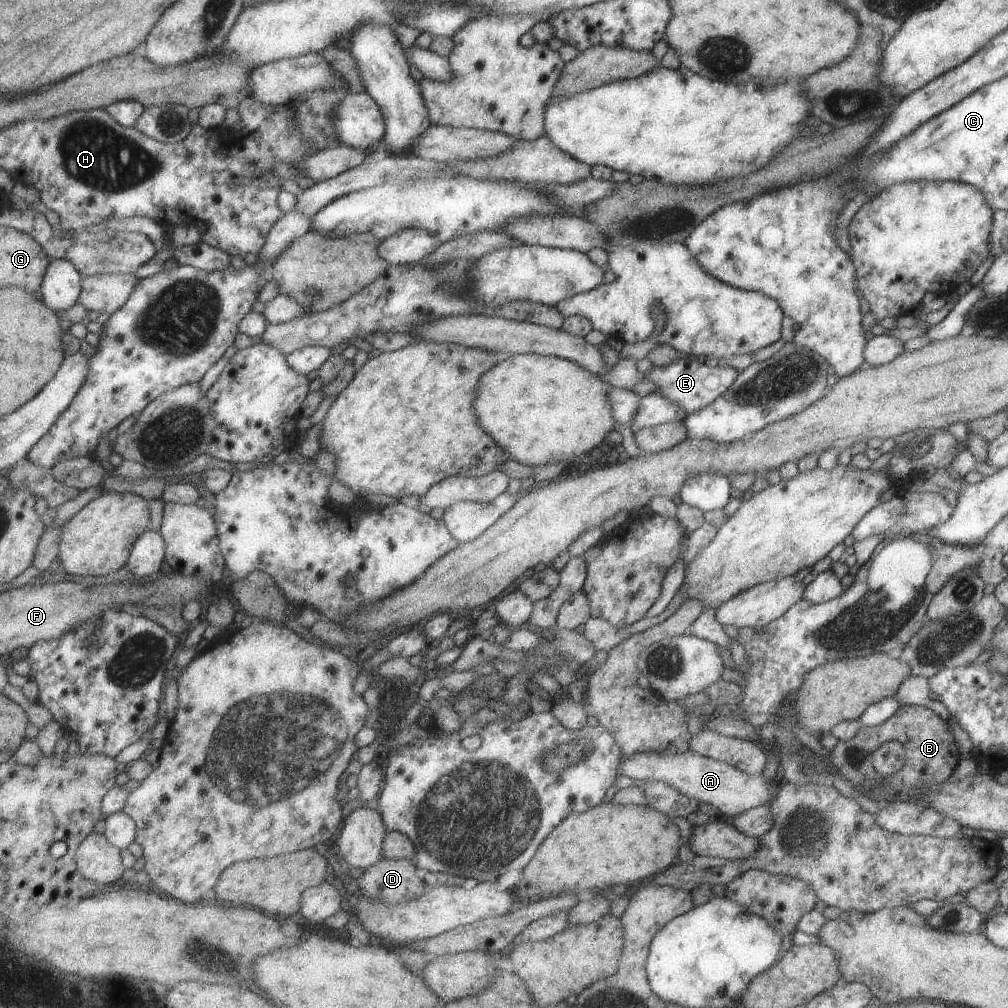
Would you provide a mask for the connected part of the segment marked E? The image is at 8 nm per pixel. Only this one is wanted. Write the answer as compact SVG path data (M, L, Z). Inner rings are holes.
M678 360L665 367L655 367L651 372L644 375L644 380L654 382L657 388L653 393L662 394L666 399L679 405L687 416L690 412L695 412L706 404L712 403L721 393L727 390L737 375L737 370L732 367L709 367L705 363Z

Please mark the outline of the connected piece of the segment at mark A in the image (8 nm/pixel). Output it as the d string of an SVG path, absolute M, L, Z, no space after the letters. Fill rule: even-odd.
M689 748L683 752L673 750L634 752L628 757L623 757L619 769L623 776L644 782L662 782L683 796L698 802L707 802L715 806L719 815L726 816L728 820L747 809L773 800L773 796L769 798L769 793L774 792L776 788L773 780L766 781L762 774L755 776L745 774L726 762L697 754Z

